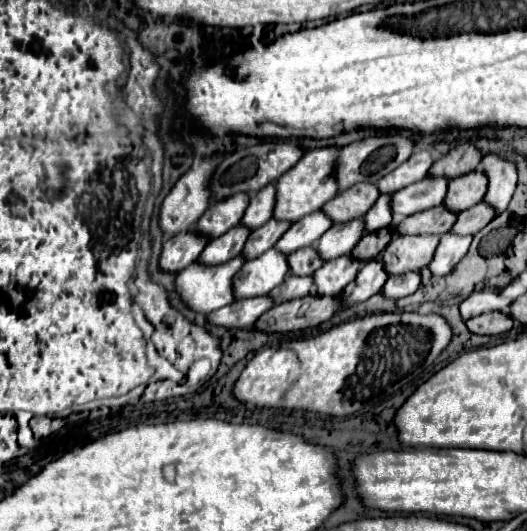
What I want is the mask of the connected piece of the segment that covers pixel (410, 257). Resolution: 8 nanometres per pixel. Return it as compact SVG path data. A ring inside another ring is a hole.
M394 235L382 253L384 271L388 275L404 275L408 271L420 271L432 261L438 245L436 235Z

